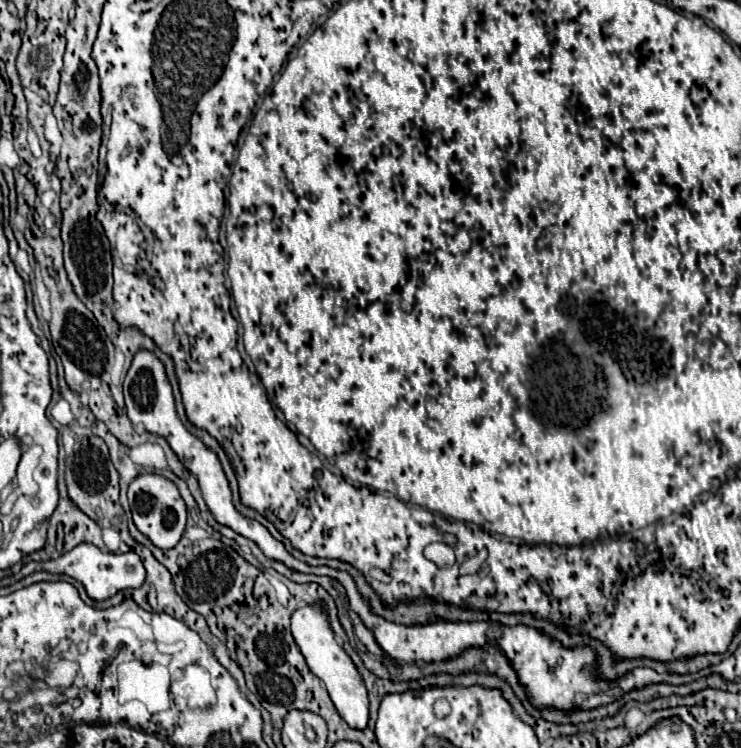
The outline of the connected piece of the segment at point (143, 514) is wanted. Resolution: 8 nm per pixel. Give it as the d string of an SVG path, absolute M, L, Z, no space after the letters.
M140 474L130 482L128 502L136 528L158 548L174 548L178 544L186 526L186 504L174 482L158 474Z

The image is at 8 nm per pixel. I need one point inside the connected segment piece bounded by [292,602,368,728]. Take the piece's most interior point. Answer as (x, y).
(311, 629)

